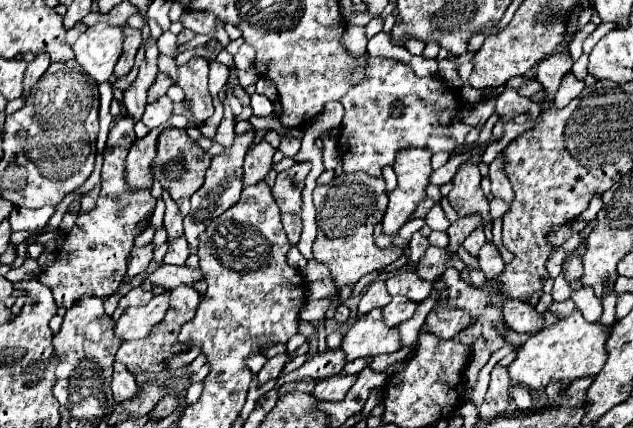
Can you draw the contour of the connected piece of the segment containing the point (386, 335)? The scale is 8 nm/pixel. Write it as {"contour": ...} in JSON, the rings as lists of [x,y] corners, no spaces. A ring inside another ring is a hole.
{"contour":[[[371,310],[369,314],[359,316],[339,346],[339,350],[345,354],[345,360],[389,354],[399,348],[399,332],[397,328],[383,324],[381,310]]]}

